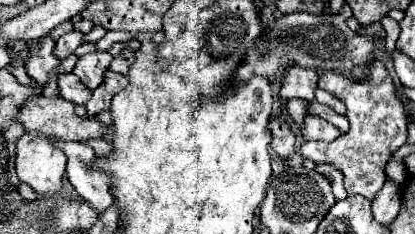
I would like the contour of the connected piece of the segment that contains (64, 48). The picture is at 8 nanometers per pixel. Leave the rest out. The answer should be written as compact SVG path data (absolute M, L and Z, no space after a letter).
M72 29L72 31L64 33L64 35L56 41L54 53L56 53L58 59L66 59L66 57L72 55L72 51L74 51L78 45L82 45L82 43L84 43L84 33Z

